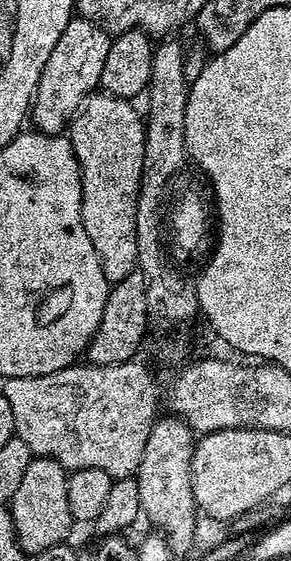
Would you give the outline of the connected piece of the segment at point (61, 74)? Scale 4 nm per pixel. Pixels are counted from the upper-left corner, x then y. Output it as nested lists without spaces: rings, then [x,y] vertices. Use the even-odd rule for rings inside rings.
[[[80,17],[69,20],[55,49],[51,49],[51,57],[47,57],[47,65],[43,65],[37,92],[33,95],[31,123],[33,119],[32,126],[36,130],[45,135],[60,135],[68,128],[86,99],[101,86],[103,64],[107,62],[110,42],[110,32],[101,24]]]

